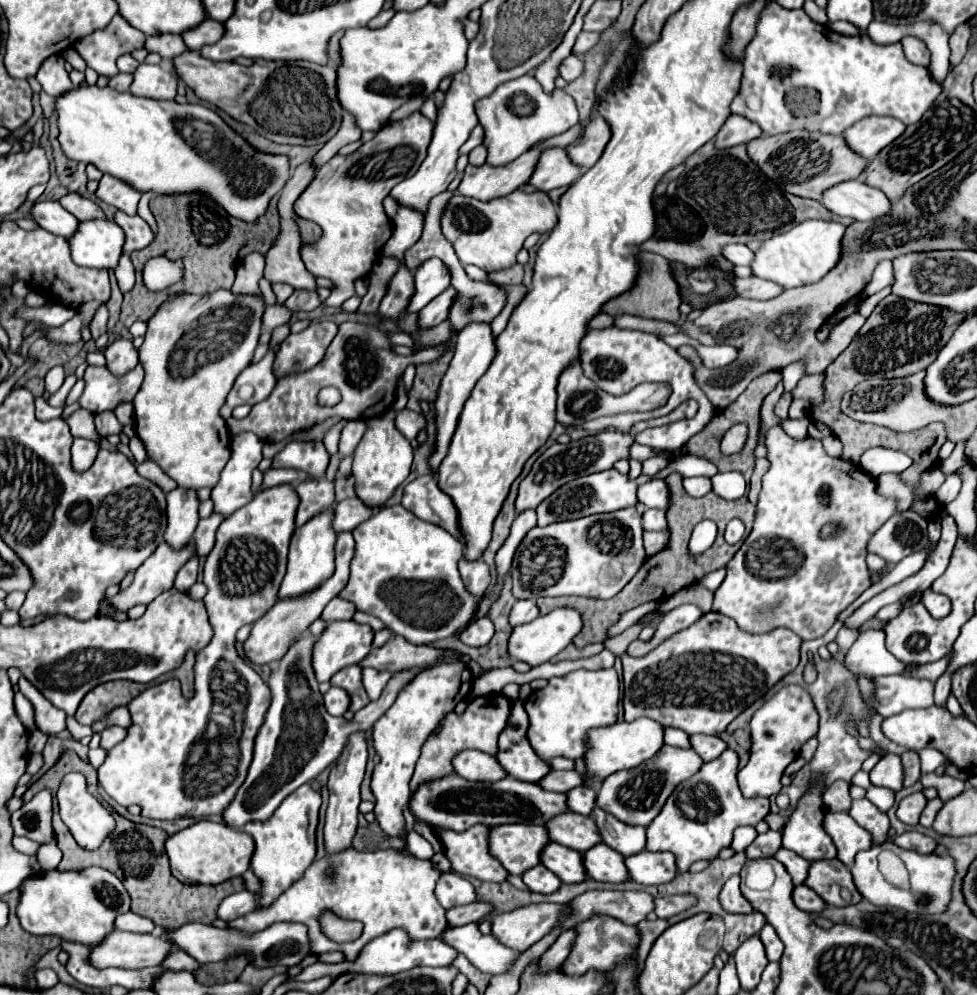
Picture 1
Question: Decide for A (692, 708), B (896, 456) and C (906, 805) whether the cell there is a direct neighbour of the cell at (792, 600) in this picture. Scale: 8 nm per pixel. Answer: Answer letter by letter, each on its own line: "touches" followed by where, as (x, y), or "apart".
A: touches (756, 634)
B: touches (866, 472)
C: apart

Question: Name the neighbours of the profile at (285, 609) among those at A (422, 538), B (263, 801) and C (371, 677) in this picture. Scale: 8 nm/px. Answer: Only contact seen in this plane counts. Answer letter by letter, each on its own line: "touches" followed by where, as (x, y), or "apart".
A: touches (350, 562)
B: touches (290, 647)
C: apart

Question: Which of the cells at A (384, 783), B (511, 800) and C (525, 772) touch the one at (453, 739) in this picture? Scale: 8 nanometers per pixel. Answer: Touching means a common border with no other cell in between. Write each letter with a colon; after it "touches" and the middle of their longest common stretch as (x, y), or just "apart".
A: touches (416, 760)
B: touches (431, 782)
C: touches (503, 729)

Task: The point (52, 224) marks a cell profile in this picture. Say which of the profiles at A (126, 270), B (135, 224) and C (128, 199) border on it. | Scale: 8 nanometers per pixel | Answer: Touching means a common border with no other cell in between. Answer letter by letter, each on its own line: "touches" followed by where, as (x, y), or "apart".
A: apart
B: apart
C: apart

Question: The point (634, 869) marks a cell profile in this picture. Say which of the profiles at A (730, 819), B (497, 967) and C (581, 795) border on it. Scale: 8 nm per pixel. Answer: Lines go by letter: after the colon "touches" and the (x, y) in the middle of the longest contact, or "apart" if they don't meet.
A: touches (668, 851)
B: apart
C: apart

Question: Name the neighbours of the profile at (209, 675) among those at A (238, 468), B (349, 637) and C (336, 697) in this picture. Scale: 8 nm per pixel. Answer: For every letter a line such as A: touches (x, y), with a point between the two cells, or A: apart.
A: touches (240, 507)
B: apart
C: apart

